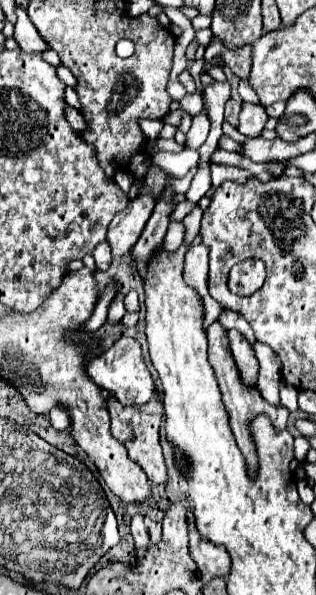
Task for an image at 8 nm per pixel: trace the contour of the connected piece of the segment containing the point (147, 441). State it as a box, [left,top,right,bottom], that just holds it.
[108,389,166,483]

